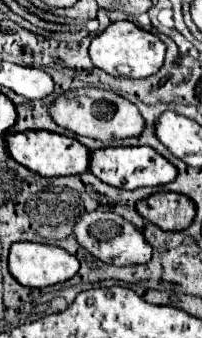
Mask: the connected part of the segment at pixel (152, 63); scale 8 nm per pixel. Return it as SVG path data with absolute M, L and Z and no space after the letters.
M113 22L109 24L89 46L89 56L93 64L113 76L147 78L155 74L165 58L165 44L151 32L137 28L133 22Z

